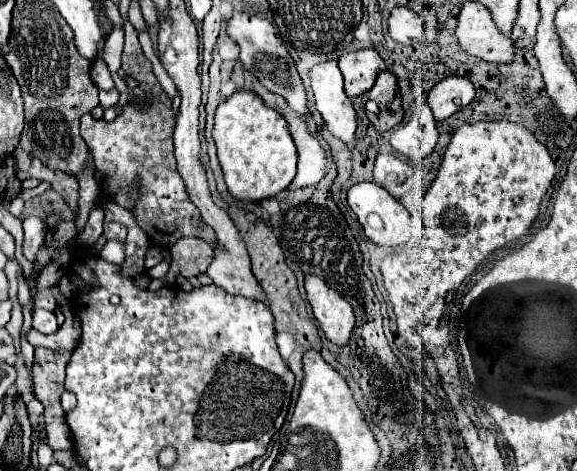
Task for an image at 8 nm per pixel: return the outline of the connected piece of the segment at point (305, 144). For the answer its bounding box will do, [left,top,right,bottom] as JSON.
[250,76,326,188]

